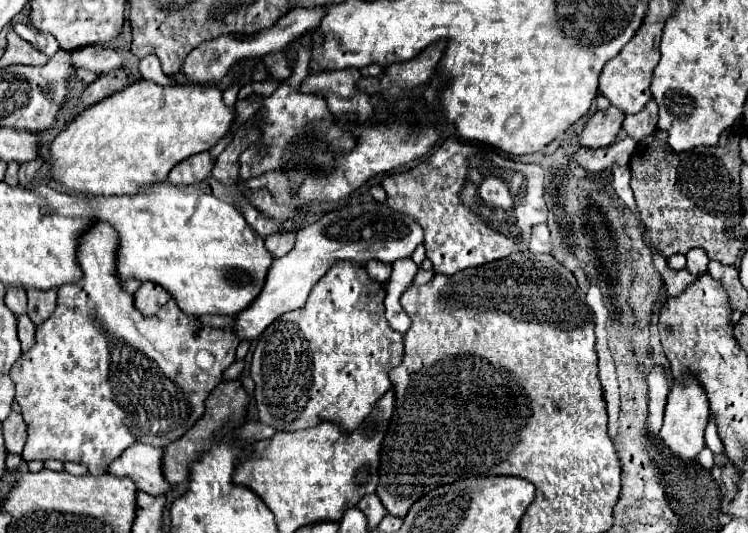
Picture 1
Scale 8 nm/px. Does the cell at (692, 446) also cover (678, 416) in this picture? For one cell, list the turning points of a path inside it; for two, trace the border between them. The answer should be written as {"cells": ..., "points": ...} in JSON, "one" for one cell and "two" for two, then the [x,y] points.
{"cells":"one","points":[[693,445]]}

